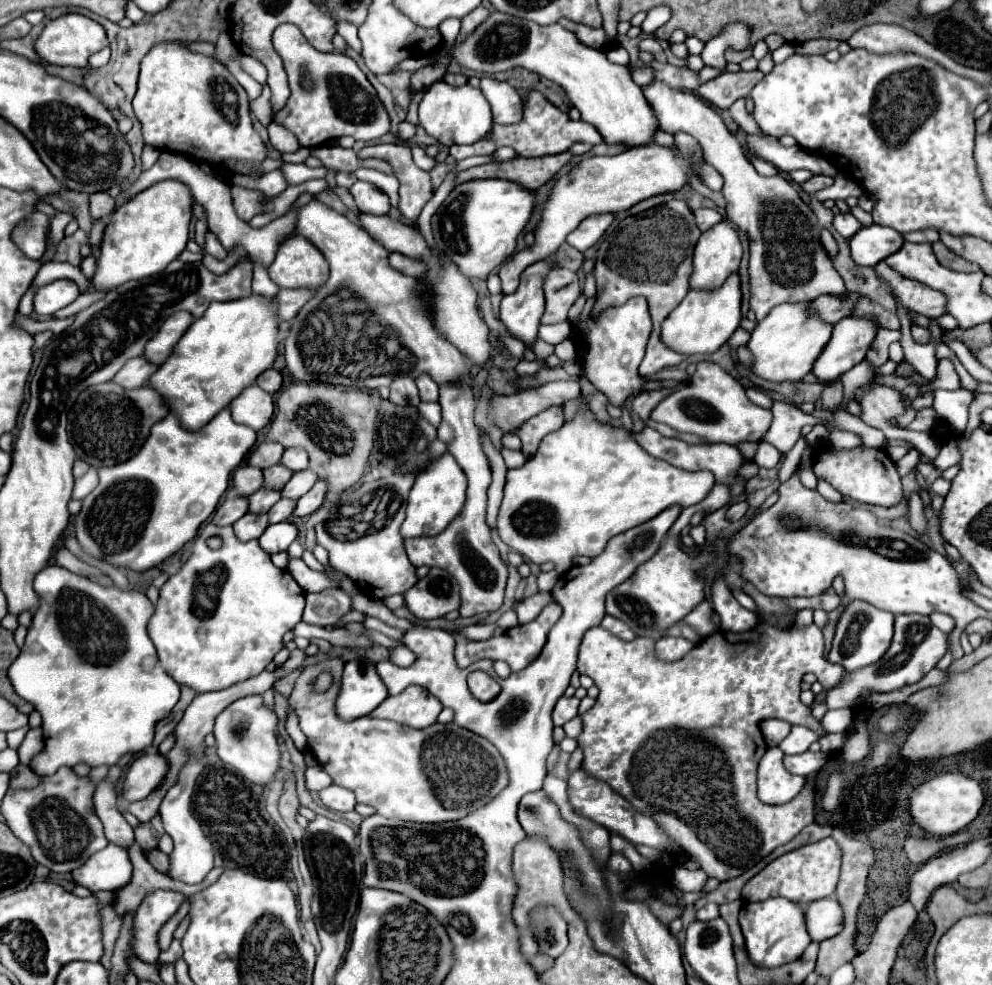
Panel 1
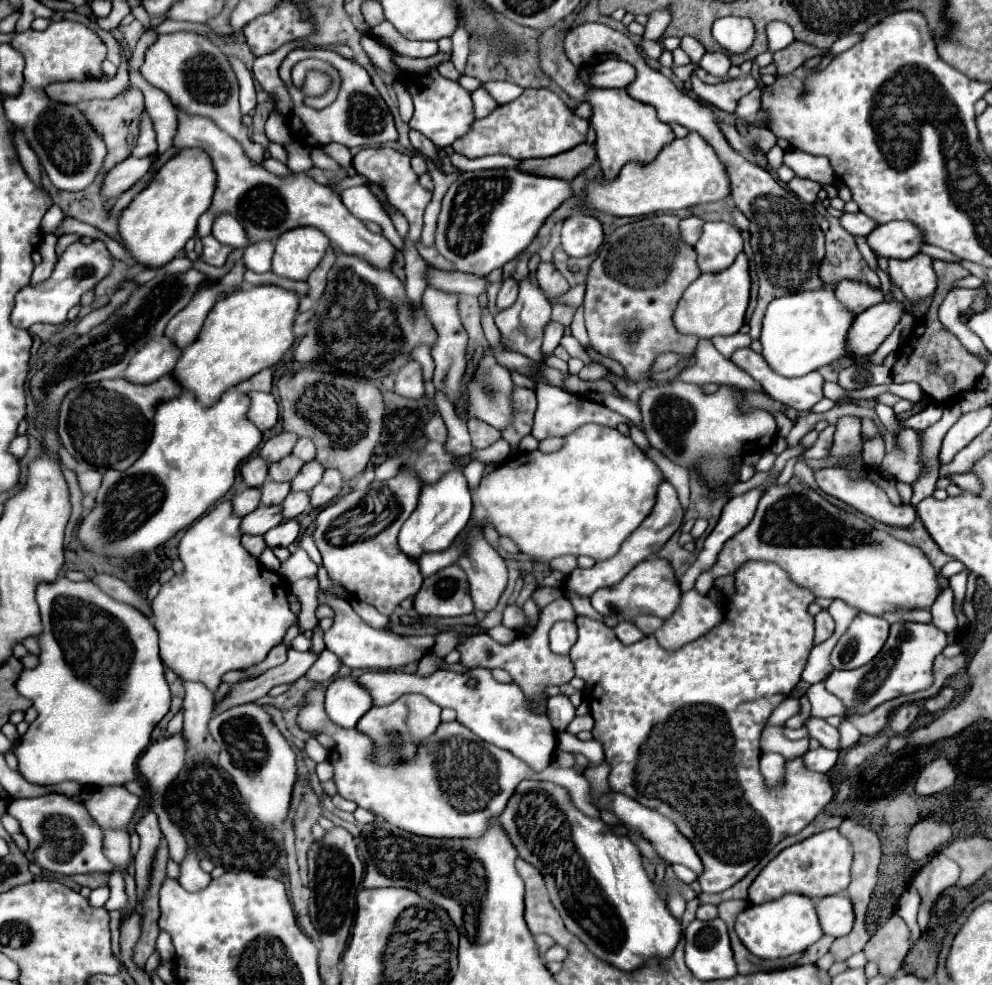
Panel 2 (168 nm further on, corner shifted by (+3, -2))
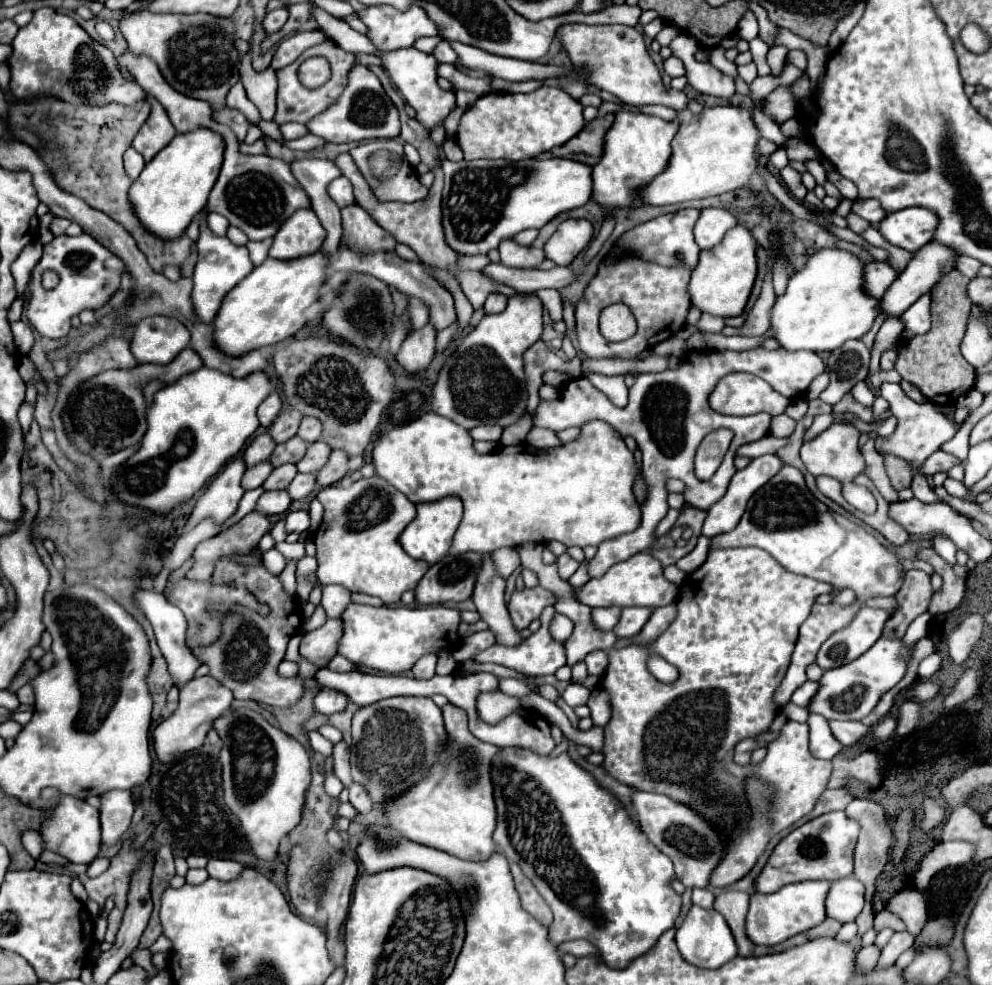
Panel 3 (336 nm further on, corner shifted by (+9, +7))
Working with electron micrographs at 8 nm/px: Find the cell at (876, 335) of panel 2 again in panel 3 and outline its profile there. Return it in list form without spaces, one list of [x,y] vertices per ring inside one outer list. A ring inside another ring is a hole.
[[[928,242],[924,248],[920,248],[914,256],[914,260],[910,260],[910,264],[906,266],[904,272],[898,274],[898,278],[890,284],[890,288],[886,290],[886,294],[880,298],[878,302],[878,314],[884,314],[888,318],[900,318],[900,314],[914,304],[914,300],[918,300],[924,292],[930,292],[930,286],[934,282],[938,282],[938,278],[946,272],[954,268],[954,256],[956,252],[950,250],[948,246],[936,244],[936,242]]]

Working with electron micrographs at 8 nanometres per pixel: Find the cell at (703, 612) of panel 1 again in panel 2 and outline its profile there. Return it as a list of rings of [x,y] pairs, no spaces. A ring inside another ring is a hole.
[[[796,477],[764,493],[752,523],[726,541],[712,569],[698,577],[696,591],[706,595],[718,577],[732,575],[750,559],[774,561],[816,597],[842,599],[870,615],[898,607],[930,609],[940,591],[938,573],[918,547],[872,529],[868,521],[834,507]]]

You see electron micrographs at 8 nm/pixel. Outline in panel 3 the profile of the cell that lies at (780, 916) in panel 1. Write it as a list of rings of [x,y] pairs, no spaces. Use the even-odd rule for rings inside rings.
[[[800,882],[788,884],[774,894],[752,894],[750,896],[750,910],[746,916],[746,934],[754,944],[774,946],[780,944],[804,930],[810,930],[824,922],[826,910],[824,900],[830,882]]]

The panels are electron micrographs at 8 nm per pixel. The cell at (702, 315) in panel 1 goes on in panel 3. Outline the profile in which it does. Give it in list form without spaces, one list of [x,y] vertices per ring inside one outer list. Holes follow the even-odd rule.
[[[742,224],[730,230],[730,234],[726,234],[718,250],[702,250],[700,260],[692,270],[692,278],[688,282],[688,294],[692,306],[696,306],[700,312],[720,318],[740,316],[744,312],[744,306],[748,302],[756,278],[754,250],[756,250],[756,240],[752,238],[750,230],[746,230]]]

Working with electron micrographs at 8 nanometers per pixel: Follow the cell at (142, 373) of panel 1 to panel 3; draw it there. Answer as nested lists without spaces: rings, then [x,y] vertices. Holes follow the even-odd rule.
[[[150,316],[136,324],[130,352],[136,364],[172,362],[190,344],[190,332],[174,318]]]

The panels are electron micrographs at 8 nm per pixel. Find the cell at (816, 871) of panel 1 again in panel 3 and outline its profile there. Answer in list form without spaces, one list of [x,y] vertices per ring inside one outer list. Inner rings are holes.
[[[828,812],[796,828],[786,838],[782,838],[778,846],[772,850],[766,866],[762,868],[760,876],[754,882],[756,892],[770,894],[790,882],[840,880],[840,878],[850,876],[858,828],[860,826],[854,820],[846,818],[844,812]]]

